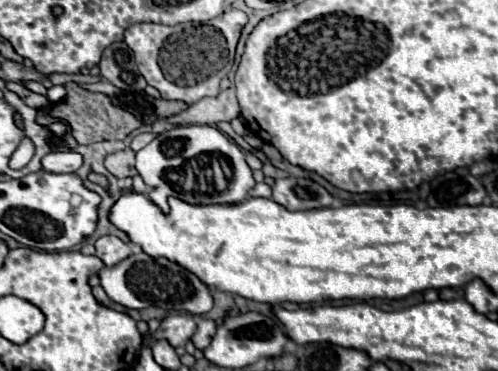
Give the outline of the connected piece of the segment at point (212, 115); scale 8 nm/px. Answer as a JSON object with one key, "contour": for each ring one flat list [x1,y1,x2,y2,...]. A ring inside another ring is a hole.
{"contour":[[234,87,220,91,216,97,200,99,198,103,190,105,186,111,168,117,172,125,216,125,220,121,232,121,240,117,240,105,236,99]]}

